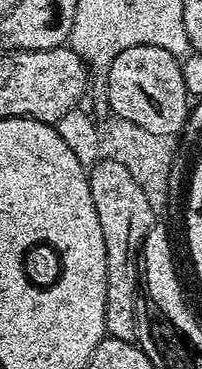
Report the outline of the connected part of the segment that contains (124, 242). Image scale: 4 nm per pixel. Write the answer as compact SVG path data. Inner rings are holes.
M106 157L96 160L92 166L87 171L91 201L95 201L95 213L99 213L99 225L103 229L103 245L107 245L105 334L110 339L137 343L139 260L147 233L155 226L155 210L126 166Z

